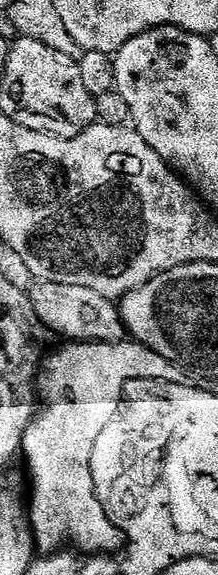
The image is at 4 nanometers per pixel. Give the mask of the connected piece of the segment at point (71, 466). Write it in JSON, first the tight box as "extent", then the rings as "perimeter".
{"extent":[21,339,189,555],"perimeter":[[[134,339],[114,343],[67,343],[64,346],[60,353],[52,357],[50,354],[42,362],[37,378],[41,408],[27,428],[21,450],[21,457],[27,460],[25,473],[29,478],[29,522],[34,548],[40,554],[50,555],[60,552],[68,541],[72,545],[68,546],[80,554],[118,554],[124,548],[125,538],[107,517],[101,499],[97,499],[91,470],[93,443],[97,443],[97,435],[105,431],[109,420],[107,408],[120,400],[121,390],[128,381],[168,381],[187,385],[189,374]]]}

